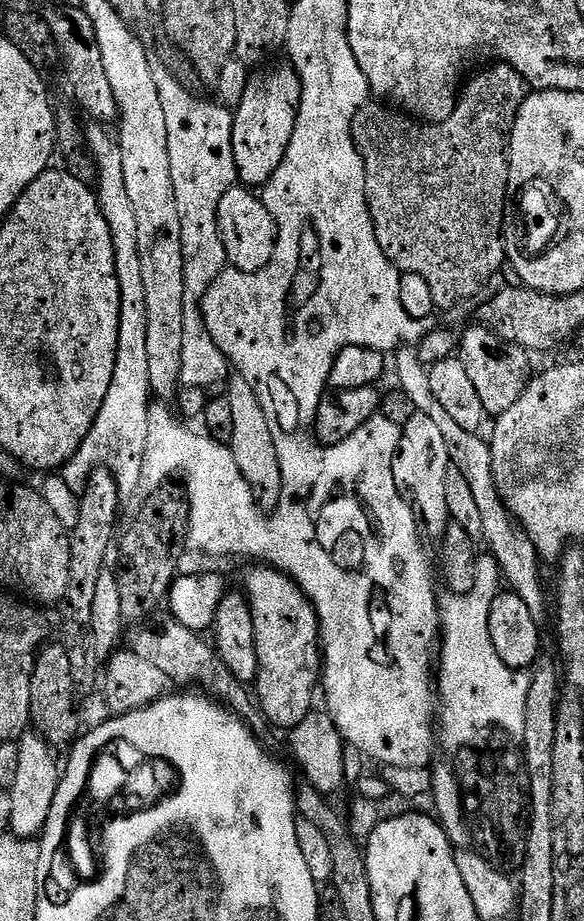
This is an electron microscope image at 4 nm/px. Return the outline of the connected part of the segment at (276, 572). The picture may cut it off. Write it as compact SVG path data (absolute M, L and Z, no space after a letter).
M256 566L244 580L243 591L251 604L254 630L256 631L258 662L260 672L254 683L254 692L258 697L260 711L264 713L269 725L276 724L284 730L298 726L308 712L314 708L312 699L318 696L318 685L322 680L322 641L320 622L316 619L316 610L311 600L305 596L291 576L284 576L278 568Z

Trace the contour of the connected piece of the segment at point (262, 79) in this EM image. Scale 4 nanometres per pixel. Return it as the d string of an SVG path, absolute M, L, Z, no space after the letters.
M283 63L257 67L249 75L241 104L234 109L236 175L241 185L252 190L267 184L274 170L278 170L282 158L286 158L290 138L294 138L294 126L298 122L302 98L300 76L291 63Z

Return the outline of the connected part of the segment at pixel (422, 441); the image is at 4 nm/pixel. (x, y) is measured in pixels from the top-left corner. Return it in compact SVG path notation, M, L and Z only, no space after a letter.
M413 411L408 424L403 425L401 444L393 458L392 470L396 485L410 501L423 531L437 538L443 537L450 527L446 500L446 474L450 467L448 443L438 430L434 418Z

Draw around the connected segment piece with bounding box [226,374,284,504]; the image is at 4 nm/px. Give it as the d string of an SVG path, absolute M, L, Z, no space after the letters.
M243 374L229 375L226 381L227 388L226 397L230 402L234 418L234 436L230 443L234 462L238 470L242 470L242 478L246 478L256 498L263 500L264 504L272 504L272 500L279 500L284 483L278 462L278 450L274 446L274 434L270 434L270 422L266 422L266 410L262 410L256 386Z

